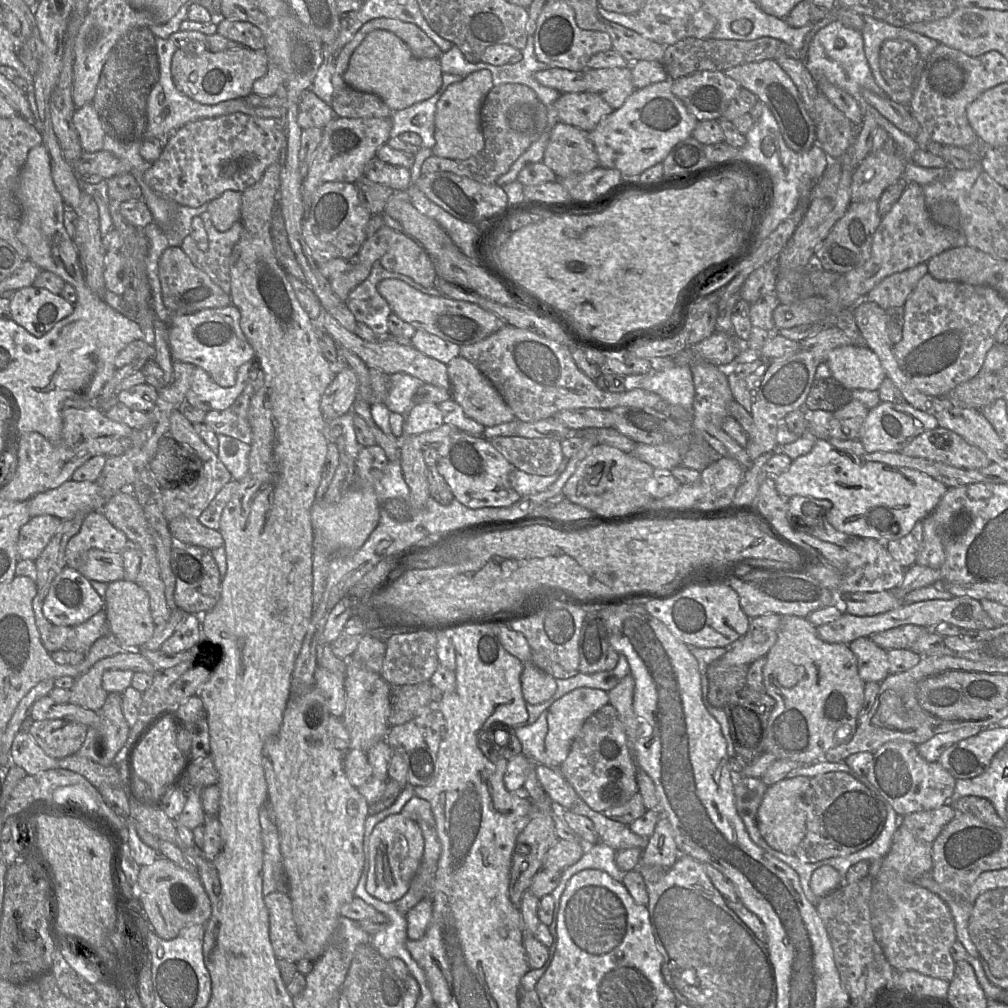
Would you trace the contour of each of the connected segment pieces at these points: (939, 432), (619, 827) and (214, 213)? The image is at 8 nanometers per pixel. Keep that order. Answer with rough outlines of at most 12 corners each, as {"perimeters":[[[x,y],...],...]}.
{"perimeters":[[[940,426],[900,452],[963,469],[992,463]],[[577,799],[571,811],[588,818],[599,841],[615,851],[644,849],[647,839]],[[227,190],[208,203],[218,231],[240,221],[242,193]]]}

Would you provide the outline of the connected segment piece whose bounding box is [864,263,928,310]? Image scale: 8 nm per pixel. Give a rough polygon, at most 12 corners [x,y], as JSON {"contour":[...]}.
{"contour":[[921,263],[887,276],[864,300],[901,307],[927,272]]}

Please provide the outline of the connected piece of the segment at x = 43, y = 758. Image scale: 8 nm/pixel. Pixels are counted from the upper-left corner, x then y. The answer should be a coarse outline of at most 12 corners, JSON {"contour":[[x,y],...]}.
{"contour":[[18,732],[10,763],[26,774],[58,769],[29,732]]}

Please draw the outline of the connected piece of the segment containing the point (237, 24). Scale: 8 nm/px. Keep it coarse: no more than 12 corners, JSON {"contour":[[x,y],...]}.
{"contour":[[218,18],[217,33],[262,50],[265,38],[255,25]]}

